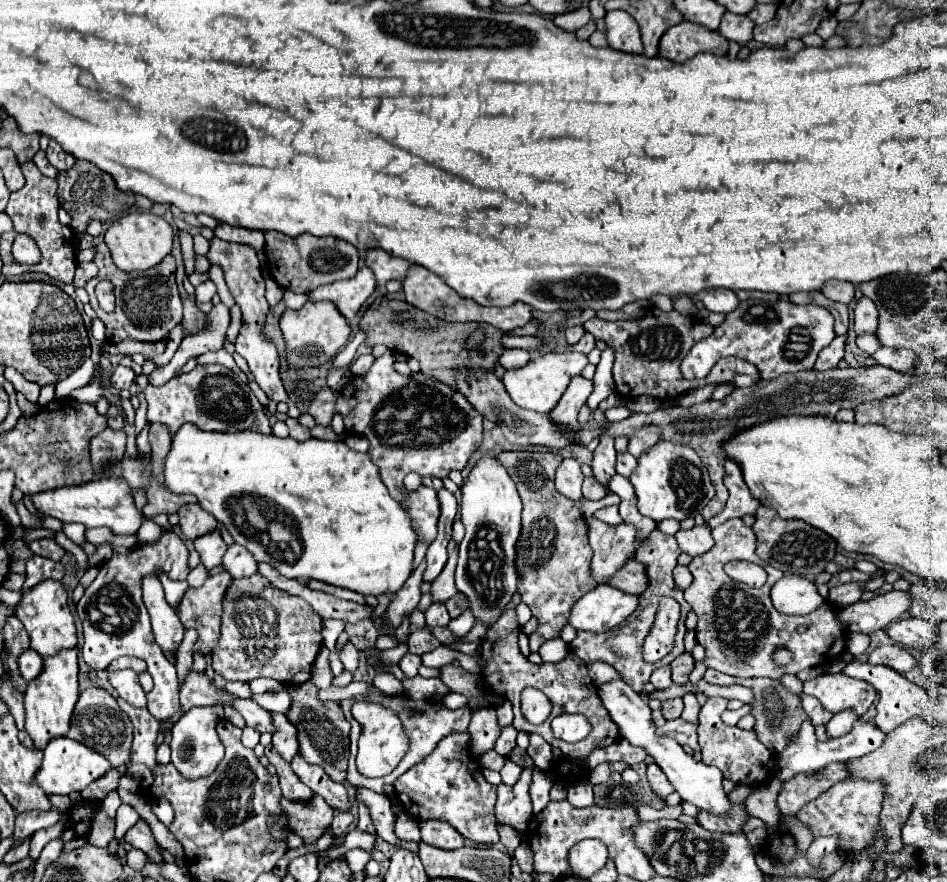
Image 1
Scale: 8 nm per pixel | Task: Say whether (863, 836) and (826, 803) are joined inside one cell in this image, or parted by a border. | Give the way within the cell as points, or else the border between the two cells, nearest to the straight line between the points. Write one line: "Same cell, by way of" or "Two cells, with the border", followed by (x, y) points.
Same cell, by way of (841, 824)

